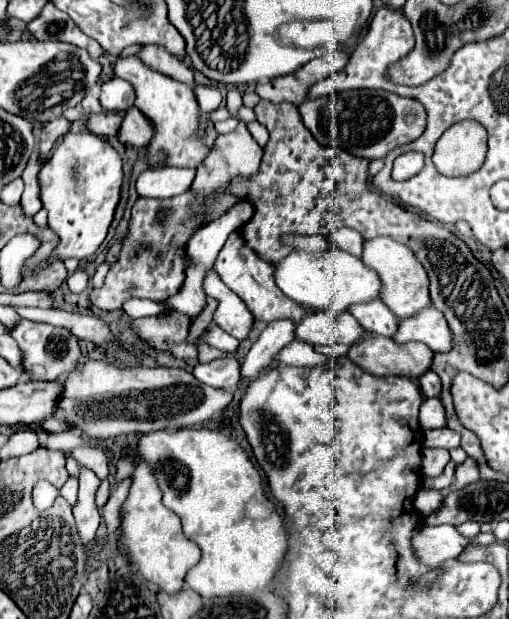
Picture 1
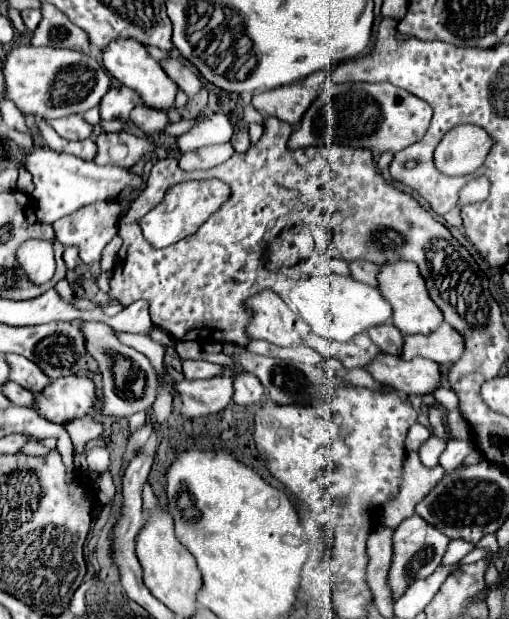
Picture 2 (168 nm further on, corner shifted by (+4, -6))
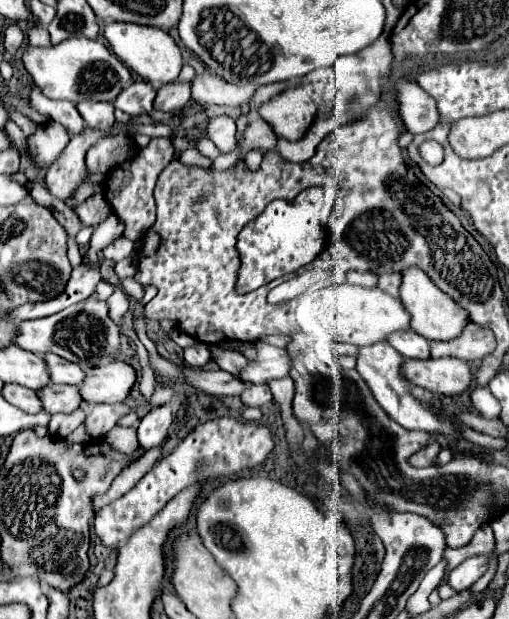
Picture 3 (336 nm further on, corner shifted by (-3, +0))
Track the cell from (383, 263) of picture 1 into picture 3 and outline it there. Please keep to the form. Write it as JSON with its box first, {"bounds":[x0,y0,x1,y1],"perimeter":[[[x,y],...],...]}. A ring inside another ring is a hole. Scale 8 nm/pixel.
{"bounds":[401,267,471,341],"perimeter":[[[409,267],[403,273],[401,303],[411,315],[411,329],[429,341],[451,341],[459,337],[459,331],[465,329],[465,325],[471,323],[467,311],[459,307],[451,297],[447,297],[441,289],[437,289],[433,281],[427,281],[427,275],[417,267]]]}

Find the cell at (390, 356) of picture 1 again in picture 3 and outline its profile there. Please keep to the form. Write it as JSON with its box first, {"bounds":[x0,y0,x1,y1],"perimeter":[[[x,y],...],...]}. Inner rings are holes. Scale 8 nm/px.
{"bounds":[403,357,473,397],"perimeter":[[[455,357],[427,359],[427,361],[407,359],[403,365],[403,375],[413,385],[419,385],[433,393],[441,393],[449,397],[455,397],[467,391],[473,381],[469,363]]]}

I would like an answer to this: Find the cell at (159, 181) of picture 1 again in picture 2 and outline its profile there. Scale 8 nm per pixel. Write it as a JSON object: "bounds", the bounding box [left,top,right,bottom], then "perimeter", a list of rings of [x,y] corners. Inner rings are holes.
{"bounds":[6,139,142,225],"perimeter":[[[6,139],[6,153],[8,159],[24,163],[26,169],[32,173],[36,185],[32,191],[32,199],[36,201],[36,217],[40,219],[40,223],[48,223],[48,225],[98,199],[114,199],[124,187],[138,191],[142,185],[142,177],[132,171],[124,171],[124,167],[110,167],[110,165],[100,167],[92,161],[56,153],[48,147],[44,149],[34,147],[30,155],[24,155],[10,139]]]}

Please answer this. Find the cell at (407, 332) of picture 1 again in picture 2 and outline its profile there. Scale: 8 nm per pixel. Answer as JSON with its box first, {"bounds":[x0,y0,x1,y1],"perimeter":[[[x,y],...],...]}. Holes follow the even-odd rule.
{"bounds":[402,323,464,365],"perimeter":[[[442,323],[432,335],[404,335],[402,355],[404,359],[426,357],[440,365],[452,365],[460,359],[464,351],[462,335],[448,323]]]}

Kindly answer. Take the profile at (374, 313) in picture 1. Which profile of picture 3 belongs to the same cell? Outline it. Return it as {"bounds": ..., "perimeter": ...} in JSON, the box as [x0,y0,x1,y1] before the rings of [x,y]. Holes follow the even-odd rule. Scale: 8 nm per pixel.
{"bounds":[389,329,431,359],"perimeter":[[[411,329],[393,333],[389,337],[389,345],[395,347],[407,359],[429,359],[431,357],[429,341],[423,339],[421,335],[417,335],[415,331],[411,331]]]}

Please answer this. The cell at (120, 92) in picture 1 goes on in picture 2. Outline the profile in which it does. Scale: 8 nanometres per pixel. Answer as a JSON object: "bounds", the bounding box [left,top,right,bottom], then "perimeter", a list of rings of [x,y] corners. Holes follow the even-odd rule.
{"bounds":[100,87,140,121],"perimeter":[[[116,87],[116,89],[110,89],[104,95],[104,99],[100,101],[100,115],[106,121],[110,121],[110,119],[128,121],[130,111],[138,103],[140,103],[140,97],[136,91],[132,91],[128,87]]]}

